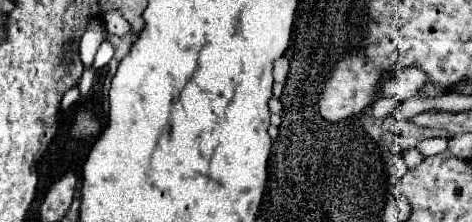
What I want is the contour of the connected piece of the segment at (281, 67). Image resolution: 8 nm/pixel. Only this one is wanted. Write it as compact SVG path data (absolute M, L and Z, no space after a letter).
M280 57L278 61L274 61L274 85L272 85L272 93L276 97L280 97L280 93L284 89L286 75L288 75L288 59Z

